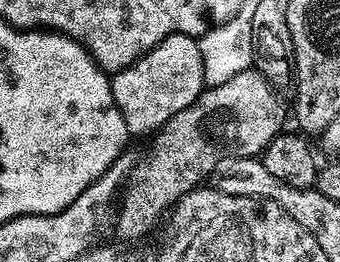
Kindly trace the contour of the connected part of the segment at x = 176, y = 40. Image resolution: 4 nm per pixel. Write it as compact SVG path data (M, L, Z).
M172 34L164 38L152 50L148 50L135 64L130 64L126 68L121 68L118 72L110 76L110 85L112 86L112 98L124 118L124 126L128 126L131 137L137 136L149 137L172 118L172 114L180 114L204 90L204 62L201 60L199 41L192 36L184 34Z

